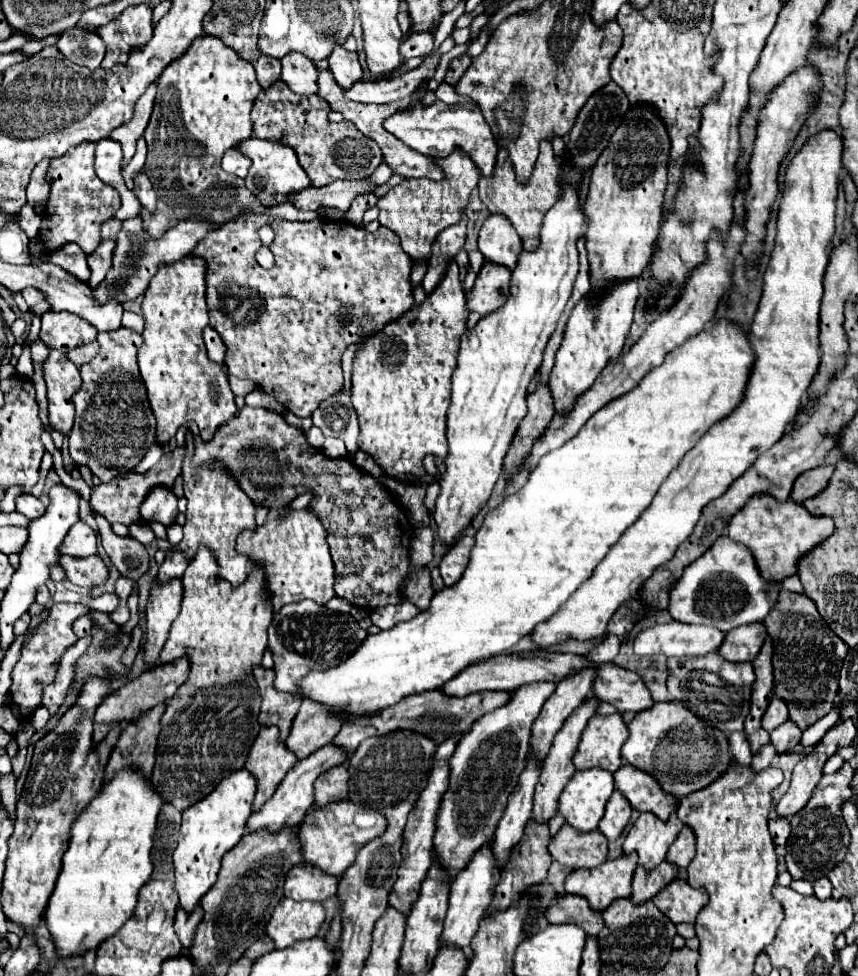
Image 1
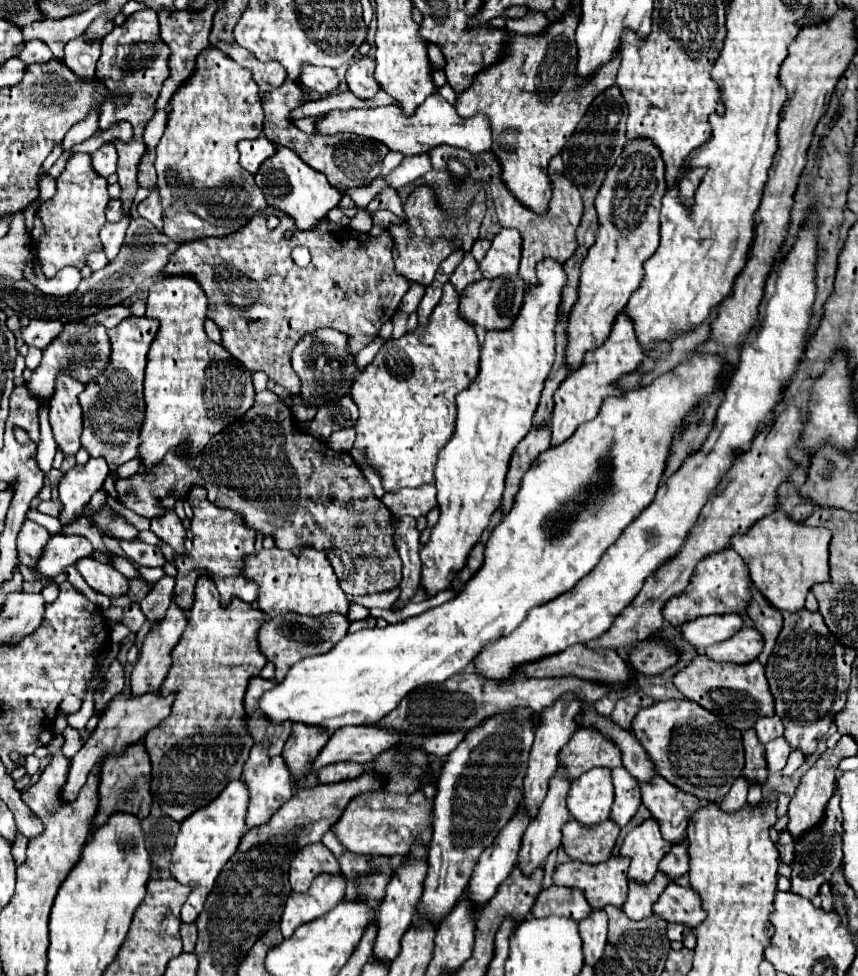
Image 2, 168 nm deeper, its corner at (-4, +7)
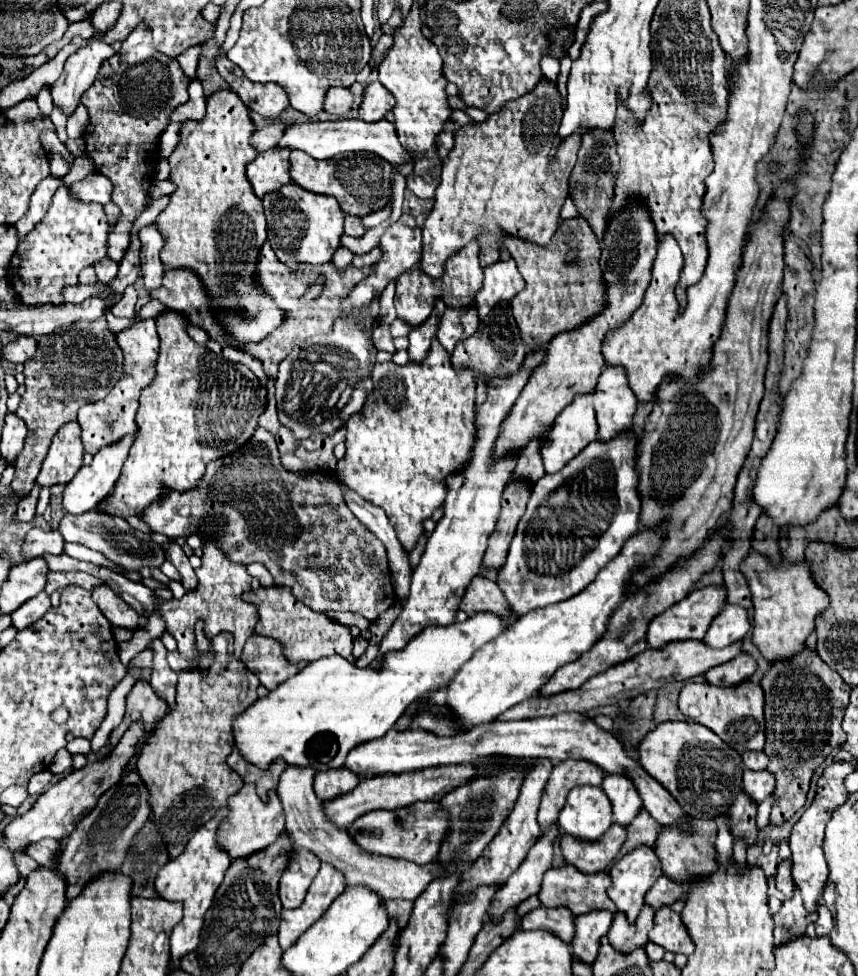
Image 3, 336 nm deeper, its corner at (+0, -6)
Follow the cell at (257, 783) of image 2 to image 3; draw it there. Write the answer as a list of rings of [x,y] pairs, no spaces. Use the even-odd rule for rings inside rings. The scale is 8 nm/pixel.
[[[245,783],[235,795],[229,797],[227,805],[229,805],[231,813],[219,829],[219,845],[231,855],[231,859],[247,857],[255,851],[261,851],[263,847],[271,845],[271,841],[275,841],[275,835],[279,835],[279,831],[285,831],[285,811],[281,807],[281,801],[277,797],[275,789],[271,789],[267,793],[267,801],[263,801],[255,793],[255,785]]]

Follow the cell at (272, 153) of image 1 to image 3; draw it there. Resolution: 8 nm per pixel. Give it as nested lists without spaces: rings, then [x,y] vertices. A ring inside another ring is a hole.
[[[297,183],[281,185],[279,191],[273,191],[261,199],[265,217],[267,217],[267,233],[273,251],[277,253],[279,261],[287,263],[289,267],[295,267],[297,263],[327,263],[331,261],[335,249],[341,245],[339,237],[343,235],[343,217],[345,213],[339,209],[339,203],[333,197],[319,195],[305,191]],[[301,231],[303,235],[297,239],[297,245],[281,247],[279,241],[287,235],[281,233],[295,233]]]

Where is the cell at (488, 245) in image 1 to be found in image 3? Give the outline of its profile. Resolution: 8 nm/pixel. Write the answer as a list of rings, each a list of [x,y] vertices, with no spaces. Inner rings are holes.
[[[513,257],[507,261],[497,261],[493,265],[487,265],[483,273],[485,273],[483,287],[475,295],[475,303],[481,319],[489,313],[493,305],[497,305],[499,301],[509,301],[525,287],[525,281],[519,275]]]

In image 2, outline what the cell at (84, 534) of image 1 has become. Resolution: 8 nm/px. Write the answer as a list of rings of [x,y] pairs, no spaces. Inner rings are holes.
[[[67,534],[51,536],[51,540],[45,544],[39,556],[39,562],[31,570],[35,572],[37,578],[45,576],[55,578],[67,566],[75,564],[79,558],[87,558],[91,550],[93,550],[91,542],[83,536],[67,536]]]

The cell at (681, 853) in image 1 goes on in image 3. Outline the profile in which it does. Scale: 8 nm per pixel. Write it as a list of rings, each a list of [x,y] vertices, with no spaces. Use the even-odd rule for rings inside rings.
[[[661,875],[647,891],[645,903],[651,905],[653,909],[659,909],[661,905],[671,905],[673,901],[677,901],[681,895],[685,895],[685,891],[687,891],[685,883],[677,883],[667,875]]]

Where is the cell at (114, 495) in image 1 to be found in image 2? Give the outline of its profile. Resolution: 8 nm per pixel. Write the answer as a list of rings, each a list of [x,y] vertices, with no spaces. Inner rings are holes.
[[[253,404],[253,408],[211,438],[195,460],[177,458],[175,452],[165,454],[165,476],[157,478],[151,474],[135,474],[127,480],[115,484],[119,498],[125,508],[137,512],[143,518],[155,518],[159,510],[175,510],[175,502],[185,498],[191,486],[201,484],[203,488],[223,490],[223,508],[235,510],[251,530],[263,536],[271,536],[275,546],[299,554],[303,546],[323,550],[329,564],[333,566],[339,584],[347,596],[365,596],[389,592],[401,582],[401,558],[395,550],[393,530],[391,530],[391,512],[375,498],[371,484],[365,480],[359,466],[345,452],[331,450],[325,442],[321,444],[311,434],[297,430],[291,410],[283,404]]]

